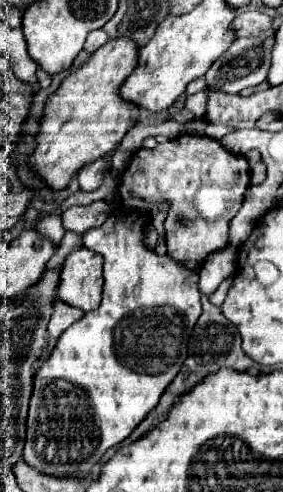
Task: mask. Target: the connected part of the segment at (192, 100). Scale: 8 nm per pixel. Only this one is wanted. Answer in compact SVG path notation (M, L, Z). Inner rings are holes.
M199 92L199 94L187 96L187 100L185 100L185 106L187 106L197 118L203 118L203 116L205 116L205 96L207 96L207 92Z

